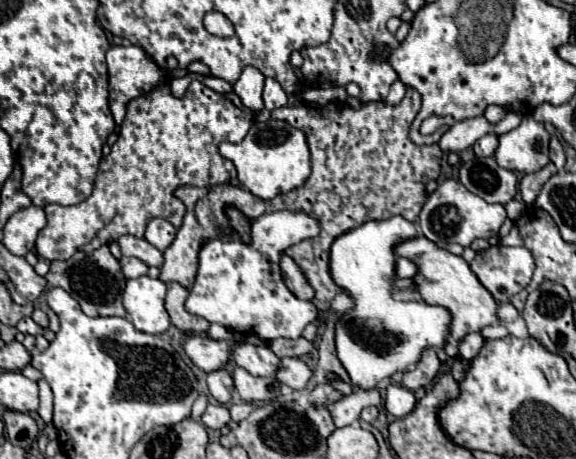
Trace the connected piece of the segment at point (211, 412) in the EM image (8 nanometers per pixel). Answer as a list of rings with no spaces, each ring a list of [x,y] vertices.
[[[207,405],[205,413],[201,415],[201,421],[211,429],[221,429],[225,423],[231,421],[231,417],[225,405]]]

